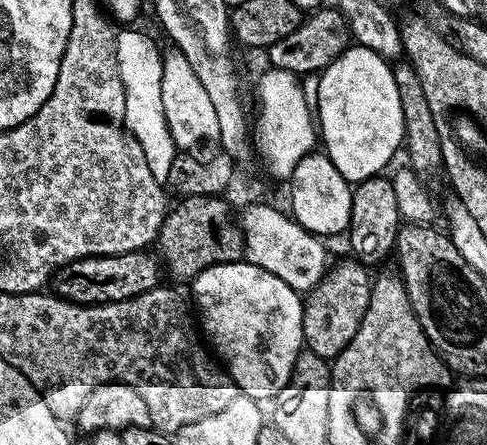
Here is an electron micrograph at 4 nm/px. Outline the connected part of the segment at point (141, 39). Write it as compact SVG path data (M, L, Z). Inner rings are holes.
M123 29L116 34L117 65L121 69L121 81L125 89L125 121L127 130L137 137L141 149L145 149L145 161L153 169L153 177L165 181L169 177L169 165L173 165L177 148L169 133L169 125L161 107L161 73L163 55L143 31Z

